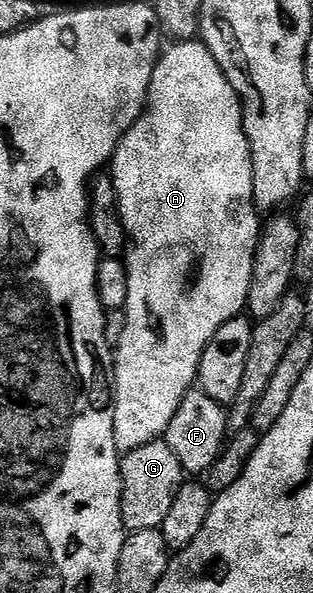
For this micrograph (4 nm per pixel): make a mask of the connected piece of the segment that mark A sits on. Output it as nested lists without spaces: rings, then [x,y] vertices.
[[[185,40],[183,42],[176,42],[171,45],[172,49],[165,51],[163,55],[156,61],[156,69],[152,75],[152,84],[148,87],[148,99],[144,105],[144,111],[141,112],[140,117],[132,123],[132,128],[129,132],[125,132],[120,138],[120,144],[116,147],[116,152],[110,161],[110,169],[112,168],[112,188],[116,191],[114,195],[115,211],[120,213],[120,221],[124,223],[124,235],[127,240],[126,251],[122,256],[122,263],[124,265],[124,272],[128,276],[128,293],[126,294],[126,302],[123,306],[124,325],[122,326],[122,336],[117,344],[114,346],[116,352],[116,369],[111,369],[110,384],[114,389],[112,394],[112,417],[114,418],[114,442],[116,448],[123,454],[130,450],[138,450],[138,446],[146,446],[151,440],[159,440],[163,437],[164,432],[170,426],[170,418],[174,418],[174,414],[178,410],[178,406],[182,402],[182,398],[190,391],[193,391],[194,385],[197,383],[196,372],[200,369],[202,362],[202,354],[206,350],[206,346],[210,342],[210,338],[214,338],[214,334],[218,334],[218,330],[226,322],[237,319],[248,307],[248,295],[250,294],[250,278],[254,270],[254,254],[256,253],[256,243],[260,241],[260,229],[262,227],[262,216],[256,207],[256,202],[252,198],[252,151],[248,145],[248,139],[244,133],[244,117],[242,115],[242,105],[232,90],[228,79],[224,77],[224,72],[218,66],[216,59],[212,57],[212,51],[202,43],[196,40]]]

